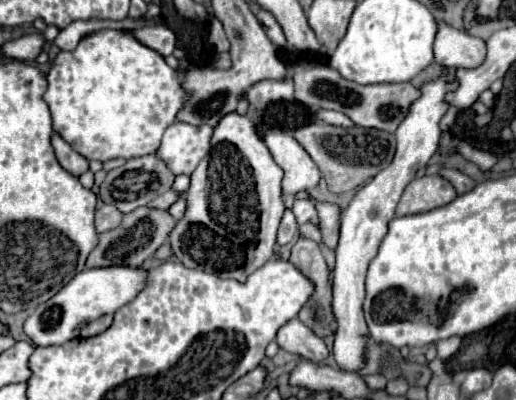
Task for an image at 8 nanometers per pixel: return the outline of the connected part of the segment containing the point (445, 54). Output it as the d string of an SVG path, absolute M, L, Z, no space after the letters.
M445 20L437 22L435 60L449 68L475 68L485 60L485 42L467 36Z

